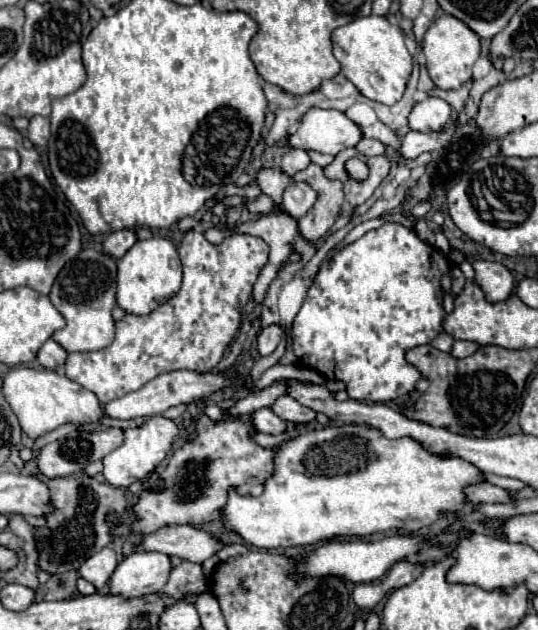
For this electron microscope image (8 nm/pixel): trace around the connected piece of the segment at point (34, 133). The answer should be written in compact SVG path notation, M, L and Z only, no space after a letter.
M32 117L30 125L28 125L28 139L38 145L44 147L50 139L50 119L48 117Z

